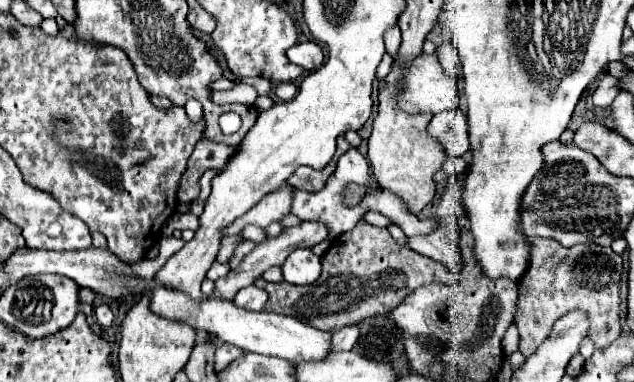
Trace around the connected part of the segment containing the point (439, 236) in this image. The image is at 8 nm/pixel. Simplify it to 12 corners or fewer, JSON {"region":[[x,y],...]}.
{"region":[[440,218],[434,234],[408,238],[414,252],[456,276],[464,268],[458,220]]}

